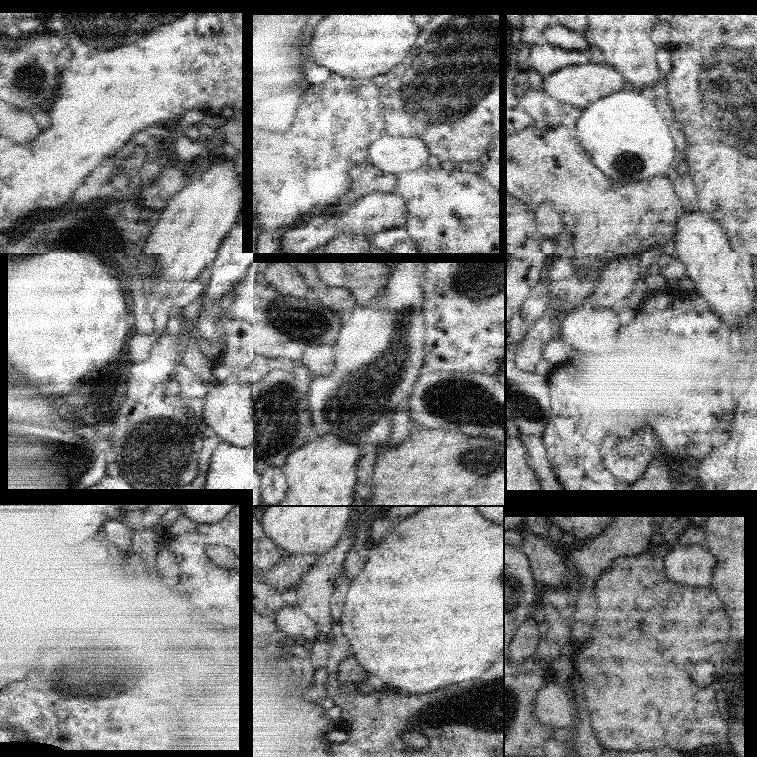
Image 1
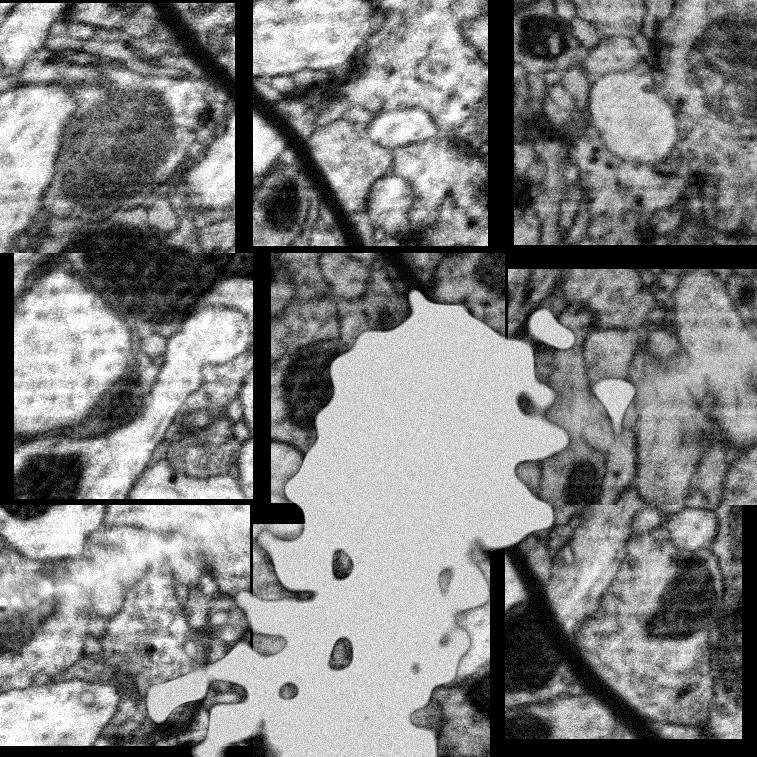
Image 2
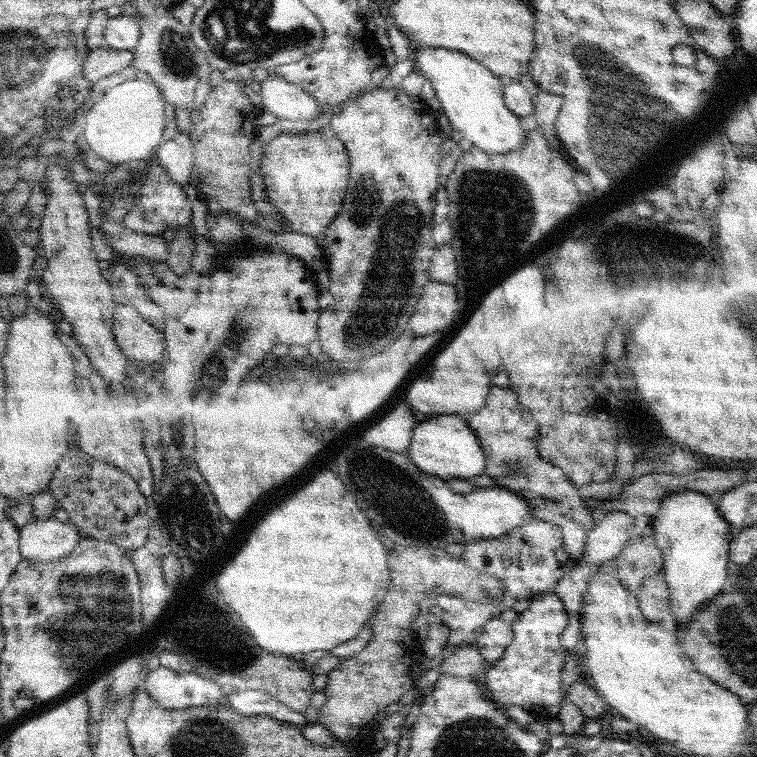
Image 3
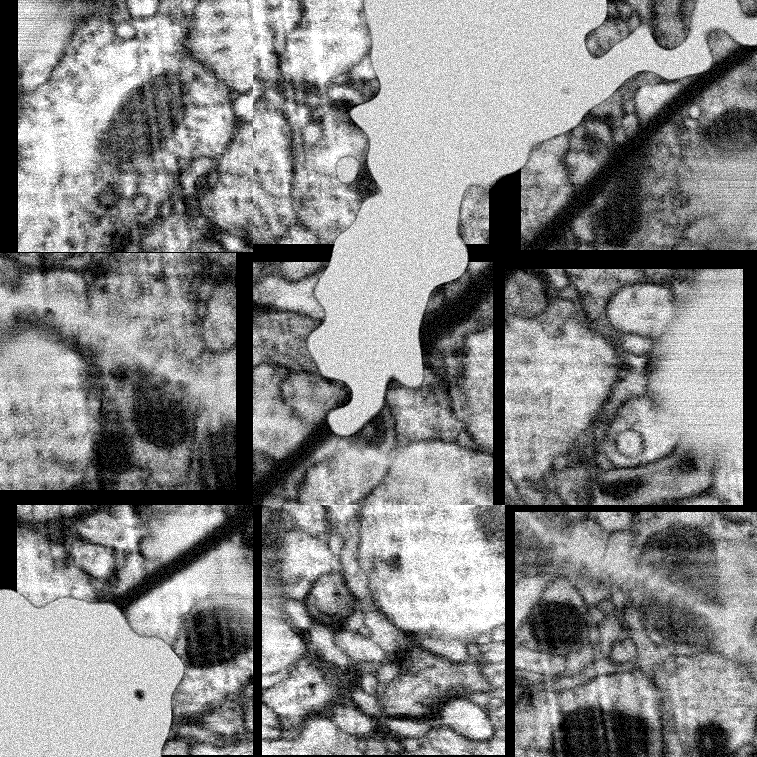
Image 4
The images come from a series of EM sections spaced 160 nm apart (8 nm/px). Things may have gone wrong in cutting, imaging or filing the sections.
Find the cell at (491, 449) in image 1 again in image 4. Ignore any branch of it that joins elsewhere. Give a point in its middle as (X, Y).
(526, 391)

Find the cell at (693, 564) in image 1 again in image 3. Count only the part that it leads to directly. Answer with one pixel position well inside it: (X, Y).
(45, 540)

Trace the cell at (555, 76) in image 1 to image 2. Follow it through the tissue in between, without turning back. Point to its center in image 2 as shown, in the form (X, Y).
(618, 54)

